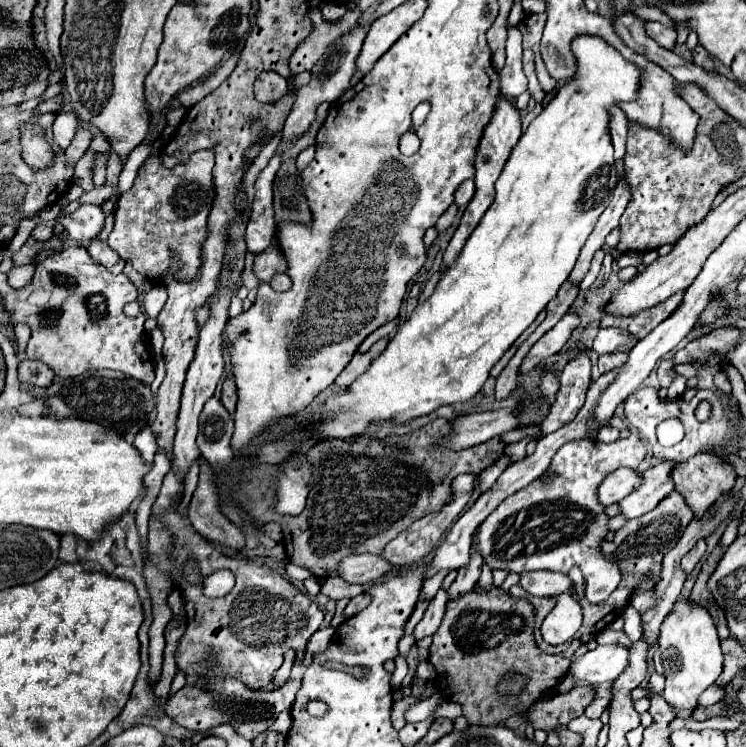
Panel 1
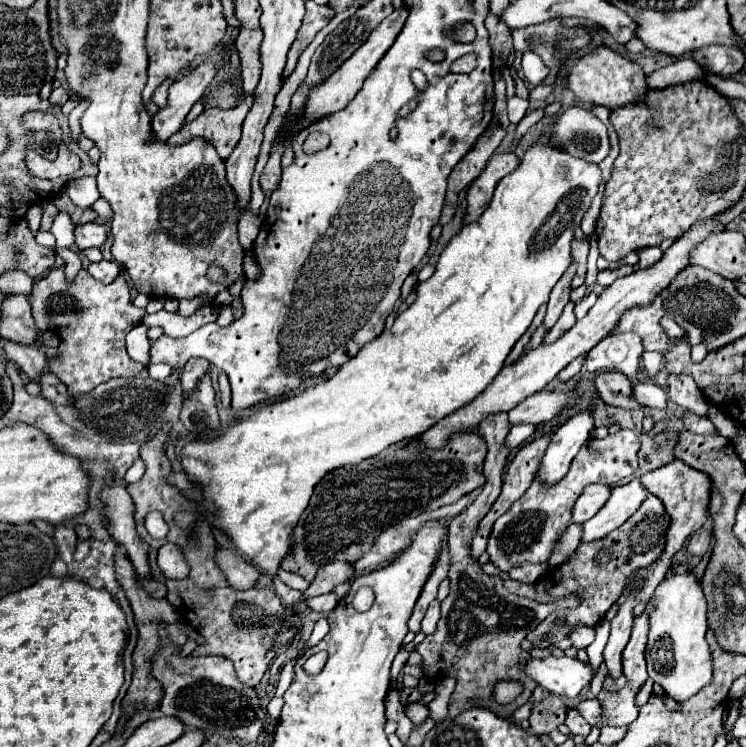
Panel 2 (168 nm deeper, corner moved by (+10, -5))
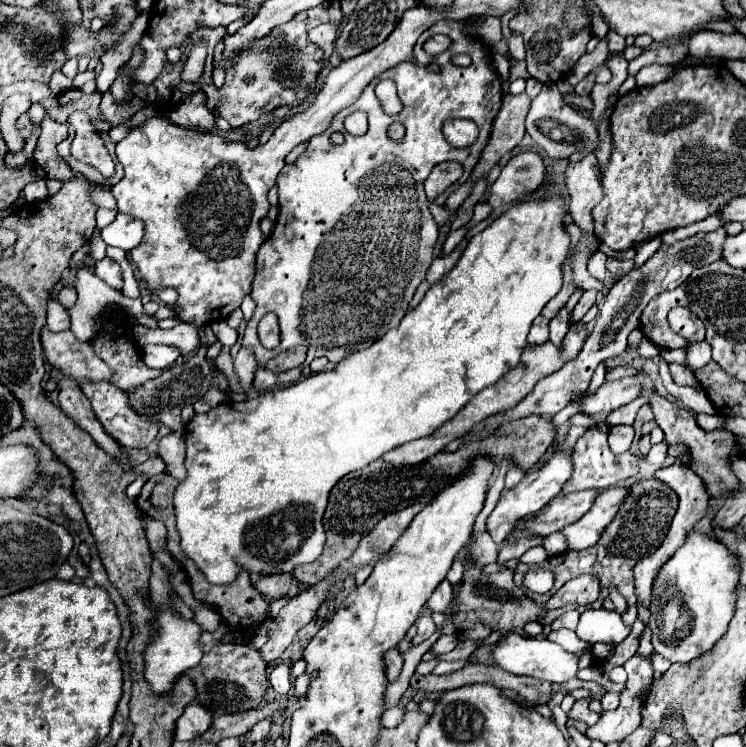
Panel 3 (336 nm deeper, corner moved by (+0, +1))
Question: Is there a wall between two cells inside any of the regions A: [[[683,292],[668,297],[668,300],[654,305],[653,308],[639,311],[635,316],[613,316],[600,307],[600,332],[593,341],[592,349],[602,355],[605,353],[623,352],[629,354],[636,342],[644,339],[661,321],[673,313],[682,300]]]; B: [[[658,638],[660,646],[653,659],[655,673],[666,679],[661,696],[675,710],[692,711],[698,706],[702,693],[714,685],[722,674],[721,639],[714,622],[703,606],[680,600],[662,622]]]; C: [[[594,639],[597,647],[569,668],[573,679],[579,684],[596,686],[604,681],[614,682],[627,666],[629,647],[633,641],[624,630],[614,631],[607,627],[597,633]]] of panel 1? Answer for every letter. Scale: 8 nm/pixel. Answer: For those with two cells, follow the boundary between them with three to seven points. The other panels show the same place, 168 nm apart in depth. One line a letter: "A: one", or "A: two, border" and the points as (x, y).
A: two, border (600, 328), (617, 326), (629, 331), (639, 339)
B: one
C: two, border (597, 645), (619, 642), (628, 647)

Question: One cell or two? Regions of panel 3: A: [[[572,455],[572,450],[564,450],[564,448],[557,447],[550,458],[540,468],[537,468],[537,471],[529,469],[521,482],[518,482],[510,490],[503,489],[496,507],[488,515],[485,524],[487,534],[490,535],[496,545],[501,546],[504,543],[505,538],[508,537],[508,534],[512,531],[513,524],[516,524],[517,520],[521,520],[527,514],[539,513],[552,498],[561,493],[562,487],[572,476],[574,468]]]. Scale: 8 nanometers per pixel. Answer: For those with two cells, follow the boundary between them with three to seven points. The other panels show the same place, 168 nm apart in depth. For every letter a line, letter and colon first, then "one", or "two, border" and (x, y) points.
A: one

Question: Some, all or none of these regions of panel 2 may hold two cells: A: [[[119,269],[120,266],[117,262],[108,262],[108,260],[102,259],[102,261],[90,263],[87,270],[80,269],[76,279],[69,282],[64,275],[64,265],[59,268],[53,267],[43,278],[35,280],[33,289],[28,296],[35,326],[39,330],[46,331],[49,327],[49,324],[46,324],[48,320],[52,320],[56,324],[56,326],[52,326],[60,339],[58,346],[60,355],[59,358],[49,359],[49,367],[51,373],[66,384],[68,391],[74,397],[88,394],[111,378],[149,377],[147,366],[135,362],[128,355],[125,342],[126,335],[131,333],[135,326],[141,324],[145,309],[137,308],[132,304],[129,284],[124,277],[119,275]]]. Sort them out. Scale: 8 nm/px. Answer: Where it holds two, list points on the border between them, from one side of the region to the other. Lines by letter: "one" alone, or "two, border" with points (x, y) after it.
A: two, border (86, 271), (103, 283), (109, 283), (119, 275)

